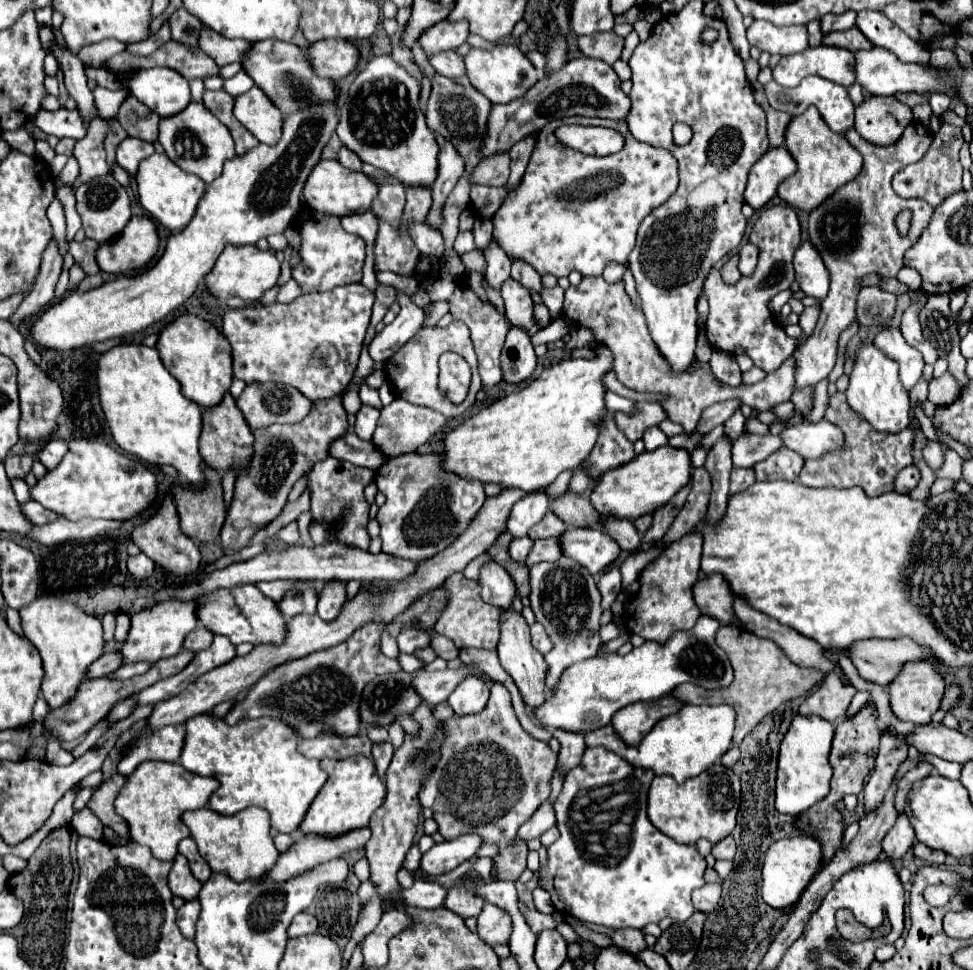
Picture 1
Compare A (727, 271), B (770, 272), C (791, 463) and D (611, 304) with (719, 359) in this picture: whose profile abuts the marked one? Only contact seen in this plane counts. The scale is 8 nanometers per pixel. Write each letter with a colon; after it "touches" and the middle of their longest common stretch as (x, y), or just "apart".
A: apart
B: touches (724, 350)
C: apart
D: touches (720, 380)

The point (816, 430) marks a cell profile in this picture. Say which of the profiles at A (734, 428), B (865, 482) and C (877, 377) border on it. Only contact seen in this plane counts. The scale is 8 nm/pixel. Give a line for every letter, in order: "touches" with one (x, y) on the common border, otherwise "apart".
A: apart
B: touches (831, 449)
C: apart

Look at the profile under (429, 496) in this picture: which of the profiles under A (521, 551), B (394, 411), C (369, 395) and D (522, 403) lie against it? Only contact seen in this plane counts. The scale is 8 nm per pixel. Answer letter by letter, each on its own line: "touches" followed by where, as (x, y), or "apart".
A: apart
B: touches (400, 456)
C: apart
D: touches (456, 475)

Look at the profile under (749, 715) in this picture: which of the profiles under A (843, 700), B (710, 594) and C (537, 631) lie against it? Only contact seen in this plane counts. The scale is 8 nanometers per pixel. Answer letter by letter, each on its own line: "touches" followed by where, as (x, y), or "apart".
A: touches (816, 686)
B: touches (730, 625)
C: apart

